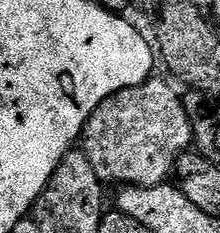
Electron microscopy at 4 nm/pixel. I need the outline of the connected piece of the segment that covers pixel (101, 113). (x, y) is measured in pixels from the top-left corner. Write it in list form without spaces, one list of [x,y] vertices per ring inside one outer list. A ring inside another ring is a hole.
[[[158,78],[105,98],[85,122],[81,137],[85,158],[89,158],[97,178],[107,186],[132,184],[152,188],[168,183],[177,158],[192,144],[191,119],[187,117],[182,95]]]

